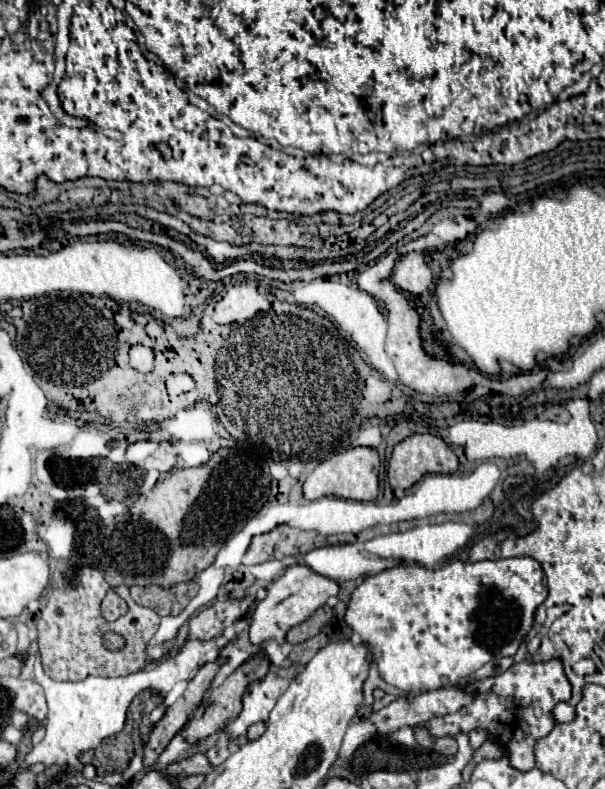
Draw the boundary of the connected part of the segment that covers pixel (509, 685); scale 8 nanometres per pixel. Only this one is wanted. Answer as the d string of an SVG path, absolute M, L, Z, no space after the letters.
M550 660L542 664L520 662L500 676L474 680L466 684L464 688L468 692L476 690L478 692L476 700L470 706L460 708L456 714L446 714L446 716L428 720L426 726L430 734L432 736L456 736L460 730L470 732L474 728L484 728L488 730L490 738L498 740L504 746L504 750L508 752L510 764L522 772L534 768L534 760L536 760L534 746L554 726L554 720L550 718L554 704L568 700L572 692L568 680L564 678L560 660Z

